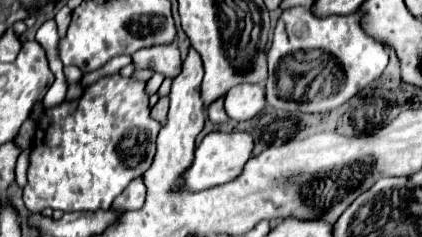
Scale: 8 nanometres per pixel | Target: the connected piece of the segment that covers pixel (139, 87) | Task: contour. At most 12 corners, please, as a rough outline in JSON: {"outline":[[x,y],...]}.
{"outline":[[143,81],[47,109],[29,211],[109,209],[151,167]]}

